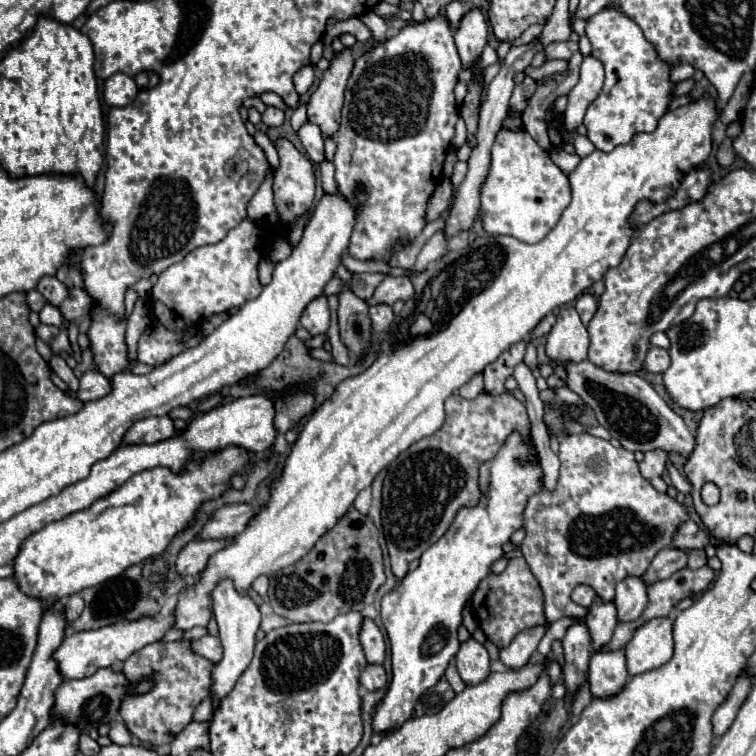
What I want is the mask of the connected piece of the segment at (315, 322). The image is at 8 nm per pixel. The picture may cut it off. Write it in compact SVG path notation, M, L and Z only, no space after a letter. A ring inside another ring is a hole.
M318 296L314 298L306 310L302 312L302 318L300 318L300 326L306 328L312 336L318 336L318 334L326 334L328 332L328 326L330 326L330 312L328 312L328 302L326 302L326 296Z

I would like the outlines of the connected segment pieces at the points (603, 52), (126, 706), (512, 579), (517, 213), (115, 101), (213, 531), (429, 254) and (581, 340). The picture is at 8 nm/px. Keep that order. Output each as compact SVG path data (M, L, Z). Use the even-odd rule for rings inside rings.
M604 8L588 20L586 36L592 42L592 56L604 62L606 80L602 94L588 106L584 116L584 126L588 128L588 138L592 144L610 152L620 144L628 144L638 132L652 132L658 120L666 114L670 92L674 84L668 80L670 66L660 62L652 44L644 38L642 30L624 16L618 8ZM622 112L628 112L628 128L622 132Z
M176 640L176 642L154 642L134 652L124 662L124 674L130 682L138 682L142 676L150 676L154 680L154 688L142 696L126 696L120 714L128 726L128 730L142 742L152 746L170 744L194 718L196 706L210 696L212 688L212 668L210 660L204 656L196 656L192 652L192 640Z
M512 558L504 572L486 576L470 600L478 626L498 648L506 648L520 632L546 624L544 594L540 592L540 582L536 580L536 576L532 576L532 570L528 568L524 558Z
M502 128L492 148L492 166L482 188L482 224L492 236L514 236L522 242L542 240L570 204L570 186L564 172L524 130Z
M114 74L104 82L104 100L108 106L128 106L138 94L138 86L128 74Z
M228 504L218 508L212 518L206 522L200 538L234 538L250 524L256 516L252 504Z
M438 230L438 232L424 244L424 248L420 250L418 260L416 260L416 264L414 264L414 270L422 272L430 262L434 262L434 260L438 260L440 256L444 256L444 252L448 252L448 242L446 242L444 234Z
M568 306L560 308L556 316L556 324L552 326L546 342L546 354L554 362L566 362L566 360L586 360L588 358L588 330L582 324L578 312Z

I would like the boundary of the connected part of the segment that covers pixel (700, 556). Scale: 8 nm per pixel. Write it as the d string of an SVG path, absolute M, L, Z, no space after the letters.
M690 550L688 552L688 568L702 568L706 566L708 556L704 550Z

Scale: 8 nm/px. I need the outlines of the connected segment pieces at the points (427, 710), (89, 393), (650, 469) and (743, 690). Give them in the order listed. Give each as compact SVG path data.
M442 678L434 688L426 690L420 700L416 702L414 714L416 716L424 716L424 714L436 714L440 712L454 696L454 690L450 688L450 684L446 682L446 678Z
M100 372L82 374L80 390L78 390L78 398L82 402L104 398L108 392L112 392L112 382L104 374L100 374Z
M660 450L646 452L644 460L640 462L642 476L648 478L658 492L666 492L666 482L662 480L662 472L664 472L666 462L668 462L668 452L660 452Z
M740 674L740 678L736 680L732 692L728 694L728 698L718 706L718 710L712 716L712 726L714 726L714 736L722 736L730 724L734 722L740 706L744 704L744 700L748 698L748 692L752 688L752 676L750 674Z

